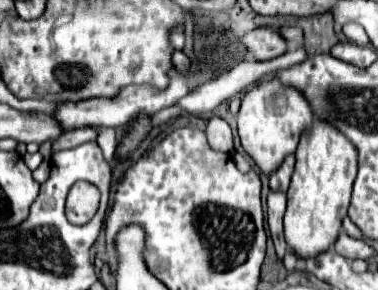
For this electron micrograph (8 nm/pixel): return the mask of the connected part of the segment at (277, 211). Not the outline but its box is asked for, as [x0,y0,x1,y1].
[267,190,287,258]

